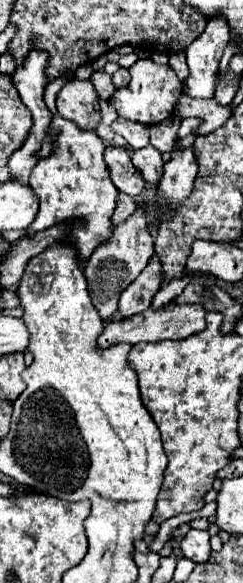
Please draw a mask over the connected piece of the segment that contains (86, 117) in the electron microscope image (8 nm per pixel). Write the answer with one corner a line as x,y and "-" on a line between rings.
71,79
57,95
57,113
75,121
81,129
95,129
99,115
99,95
91,81

